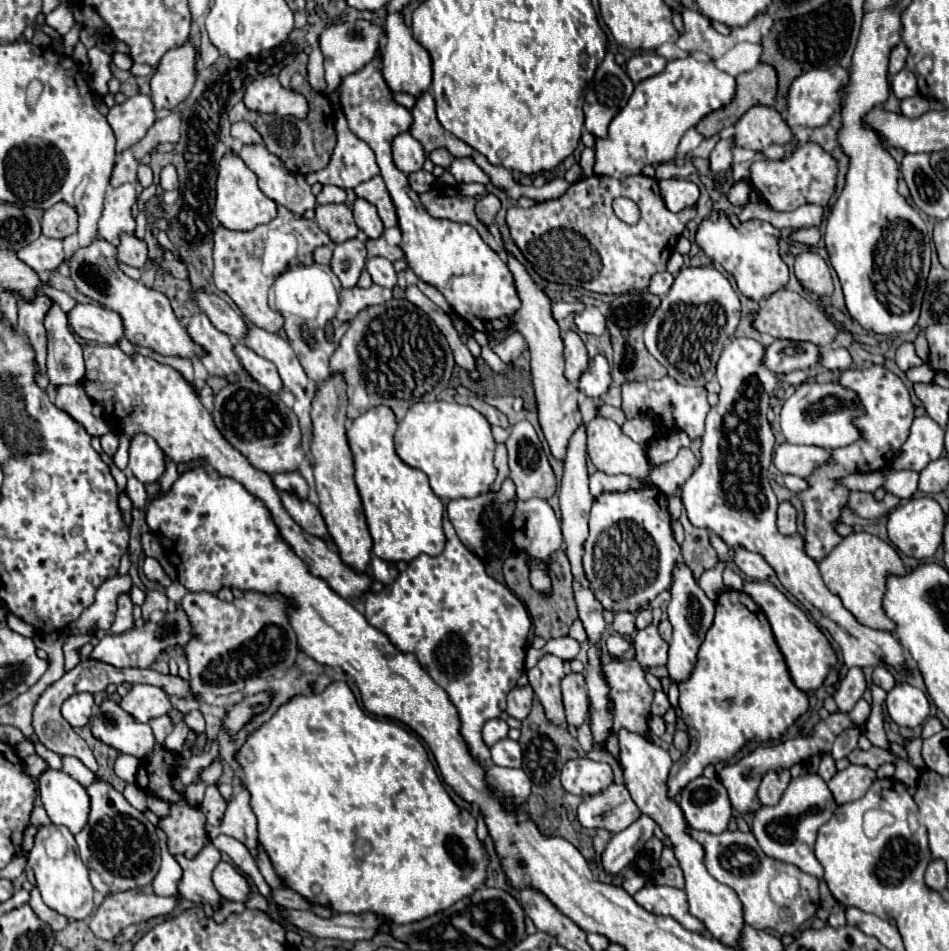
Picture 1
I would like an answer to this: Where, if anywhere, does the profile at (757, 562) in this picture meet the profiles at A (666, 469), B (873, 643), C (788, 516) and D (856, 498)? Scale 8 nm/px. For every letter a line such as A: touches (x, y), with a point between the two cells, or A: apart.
A: apart
B: touches (758, 554)
C: apart
D: apart

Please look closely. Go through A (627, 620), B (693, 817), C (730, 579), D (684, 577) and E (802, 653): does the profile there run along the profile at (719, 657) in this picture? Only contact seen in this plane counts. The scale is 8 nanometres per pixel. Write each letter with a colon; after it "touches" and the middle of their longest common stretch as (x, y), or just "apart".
A: apart
B: touches (687, 784)
C: touches (733, 590)
D: touches (700, 645)
E: touches (775, 641)

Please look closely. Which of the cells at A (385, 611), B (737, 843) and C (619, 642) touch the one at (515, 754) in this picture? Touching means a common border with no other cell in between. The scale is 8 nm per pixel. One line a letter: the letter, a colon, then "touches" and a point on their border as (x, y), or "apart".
A: touches (498, 765)
B: apart
C: apart

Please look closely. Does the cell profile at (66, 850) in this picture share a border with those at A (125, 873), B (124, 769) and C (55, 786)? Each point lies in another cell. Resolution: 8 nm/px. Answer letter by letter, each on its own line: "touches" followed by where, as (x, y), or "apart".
A: touches (84, 864)
B: apart
C: touches (64, 826)

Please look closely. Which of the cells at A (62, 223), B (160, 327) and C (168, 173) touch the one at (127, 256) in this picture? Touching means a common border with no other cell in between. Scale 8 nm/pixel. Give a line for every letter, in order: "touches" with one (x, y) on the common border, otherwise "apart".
A: apart
B: touches (117, 256)
C: apart

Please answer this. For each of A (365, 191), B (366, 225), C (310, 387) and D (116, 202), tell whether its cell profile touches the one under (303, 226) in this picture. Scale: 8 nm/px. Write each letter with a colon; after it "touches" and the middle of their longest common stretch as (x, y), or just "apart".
A: apart
B: apart
C: touches (261, 327)
D: apart

